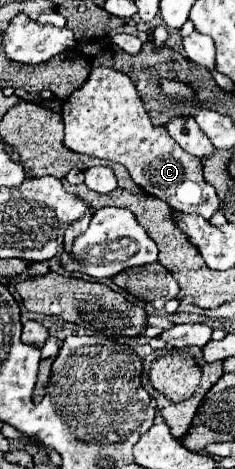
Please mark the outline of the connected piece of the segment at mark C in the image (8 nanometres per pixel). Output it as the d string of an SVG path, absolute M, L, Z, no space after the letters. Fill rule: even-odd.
M93 67L87 83L63 103L63 121L63 145L75 153L123 163L147 195L165 201L171 209L197 213L205 219L211 219L211 215L219 209L215 189L203 179L201 159L185 153L177 147L177 141L167 135L165 127L155 127L149 121L137 89L125 73L109 67Z

